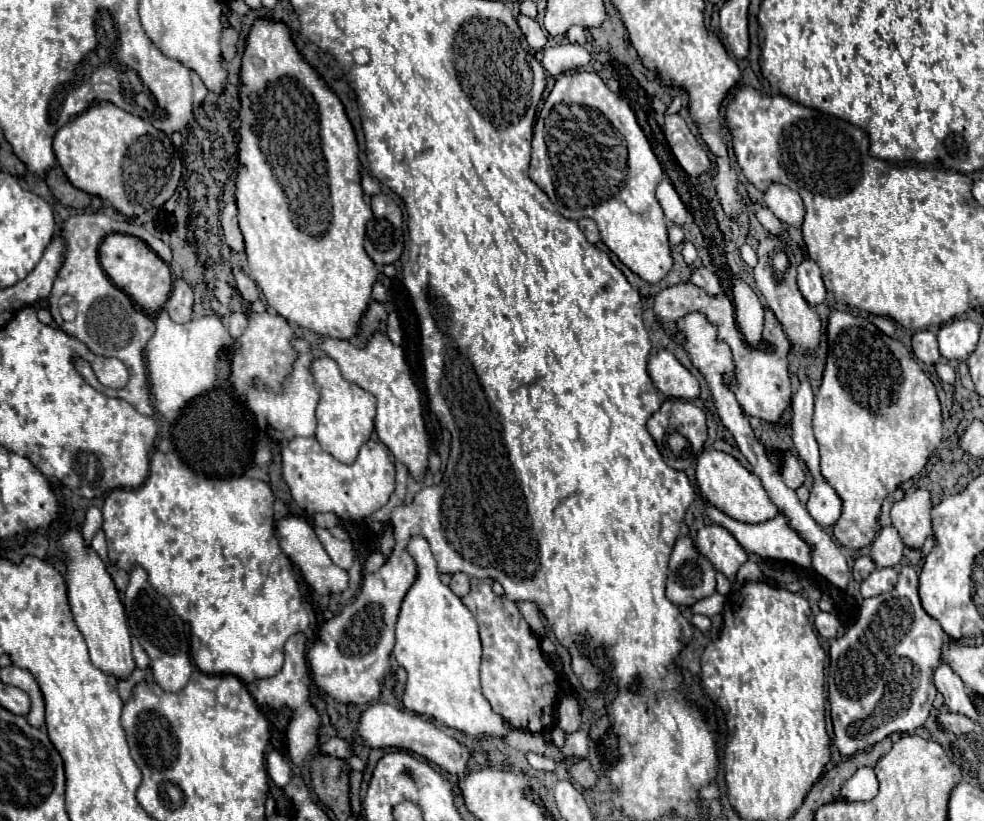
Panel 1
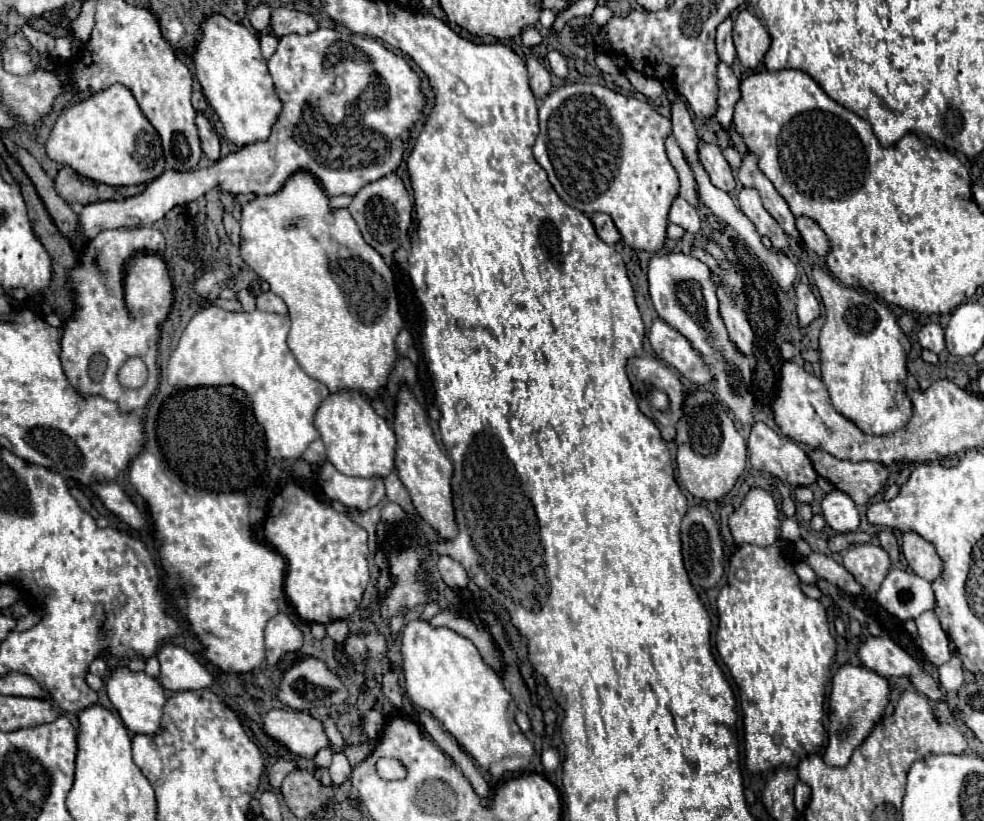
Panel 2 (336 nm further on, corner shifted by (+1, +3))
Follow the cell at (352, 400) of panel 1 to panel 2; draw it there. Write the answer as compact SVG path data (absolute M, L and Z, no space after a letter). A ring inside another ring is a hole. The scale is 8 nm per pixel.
M353 389L331 393L315 413L315 427L327 449L327 459L337 471L351 477L387 477L393 471L395 433L389 423L377 415L371 403Z

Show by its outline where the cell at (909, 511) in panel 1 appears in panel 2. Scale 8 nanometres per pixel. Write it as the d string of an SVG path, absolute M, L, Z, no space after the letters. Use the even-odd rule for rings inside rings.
M915 531L903 533L901 549L903 549L903 555L905 555L909 567L915 571L915 575L919 575L927 581L933 581L941 575L943 563L941 563L941 559L937 559L939 555L937 555L935 547L929 541L925 541L921 535L917 535Z

